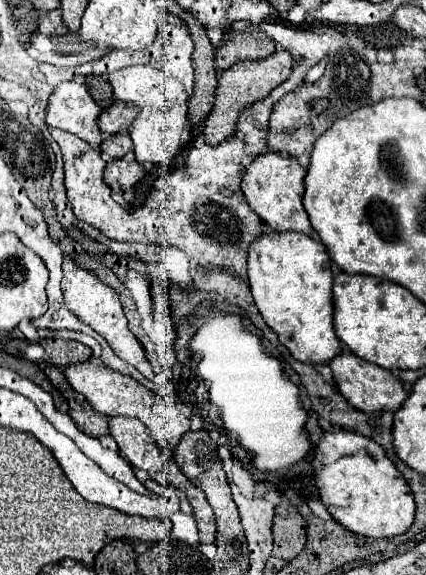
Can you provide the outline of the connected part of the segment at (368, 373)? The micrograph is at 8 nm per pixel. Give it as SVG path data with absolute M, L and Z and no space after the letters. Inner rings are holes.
M341 353L337 355L331 363L329 363L333 377L335 377L335 385L339 389L339 393L349 401L351 407L365 411L365 413L383 413L383 411L391 411L395 413L403 401L407 399L407 391L403 389L401 381L395 379L395 373L383 367L377 367L369 361L359 359L353 353Z

